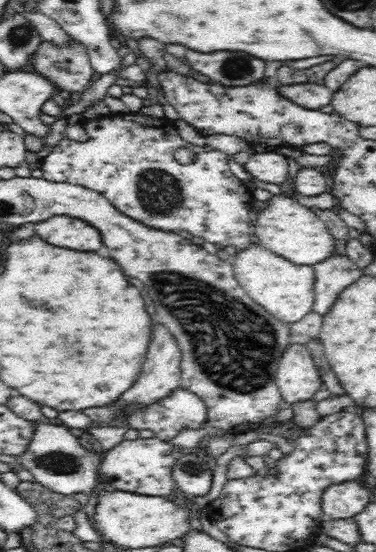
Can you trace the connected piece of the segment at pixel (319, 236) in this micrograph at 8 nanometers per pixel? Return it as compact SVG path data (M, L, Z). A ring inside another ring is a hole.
M284 193L273 195L267 204L265 209L258 213L258 220L254 227L254 234L260 240L259 246L271 250L276 253L276 256L284 257L298 266L314 267L315 264L323 263L336 255L335 239L315 212L300 206Z

